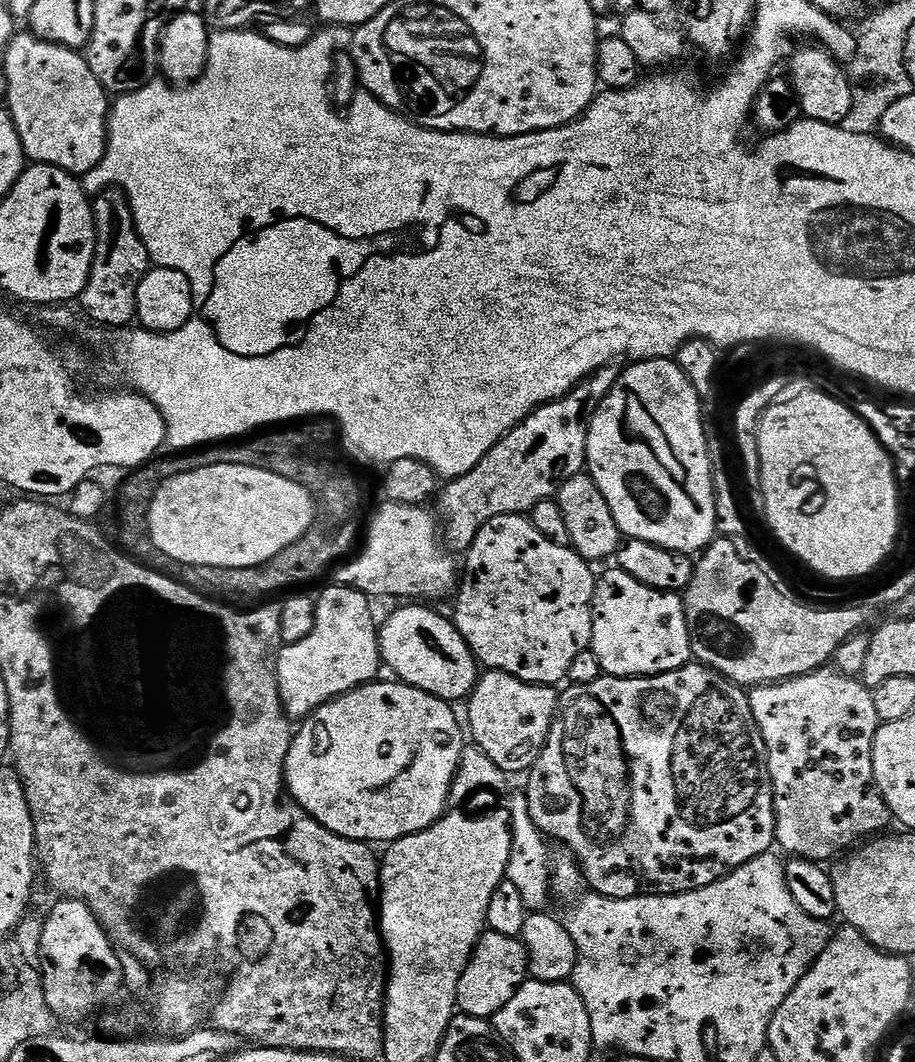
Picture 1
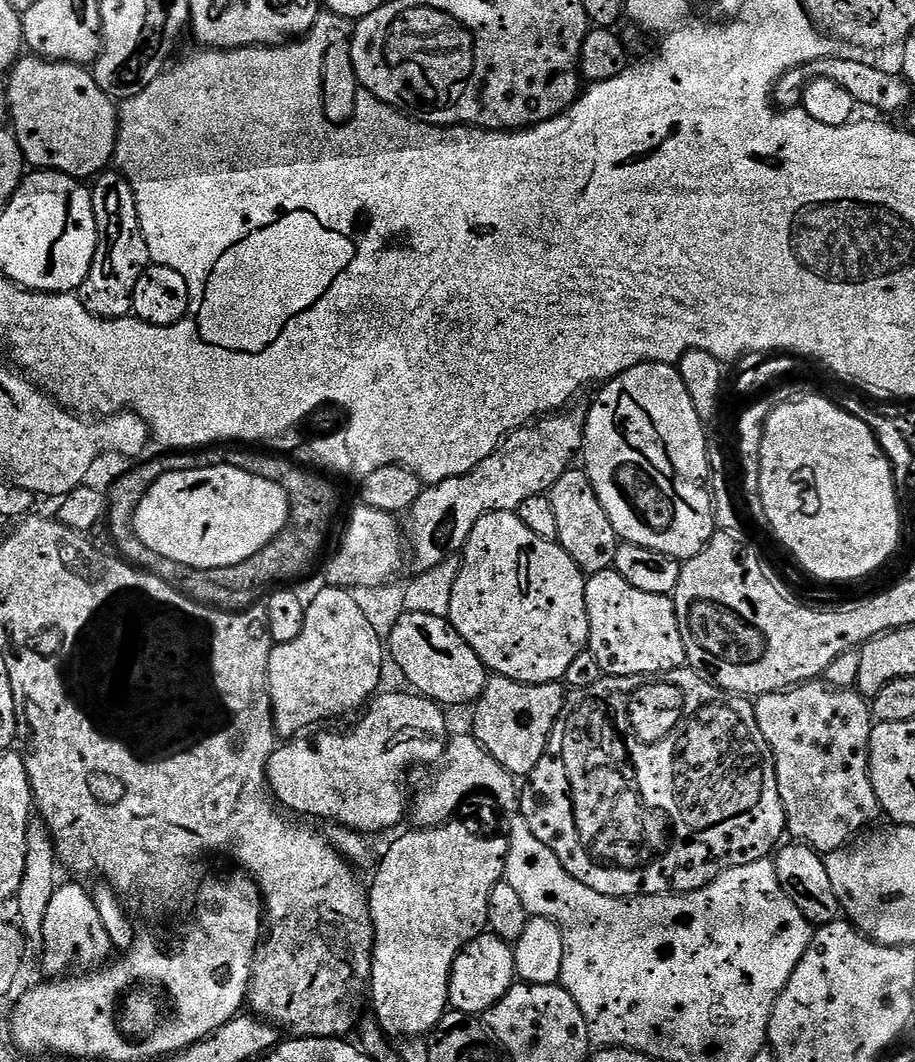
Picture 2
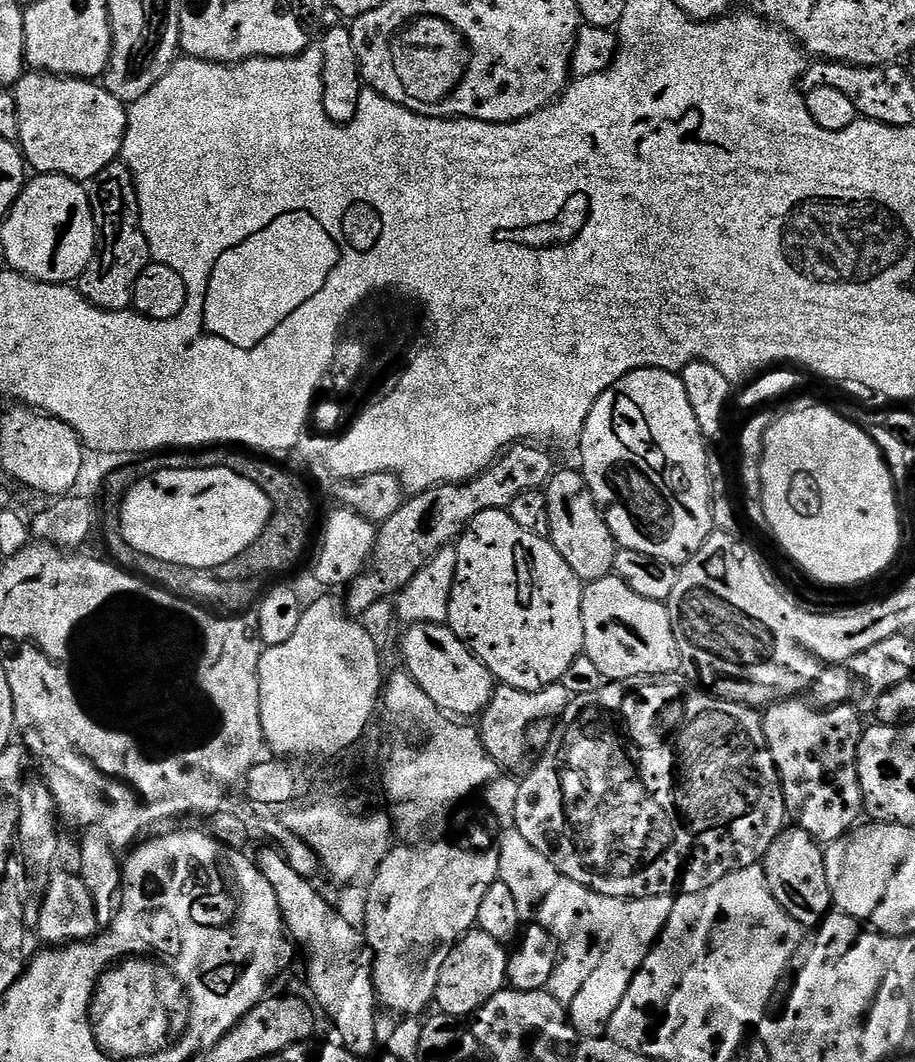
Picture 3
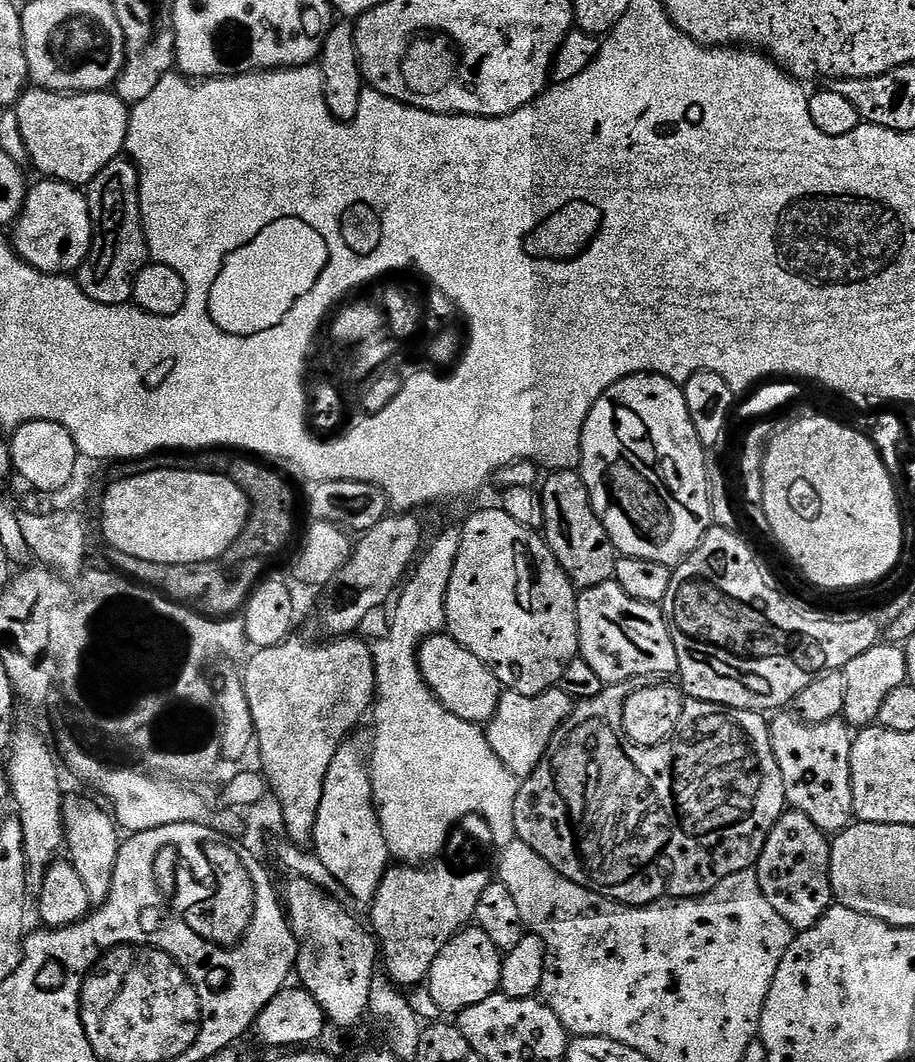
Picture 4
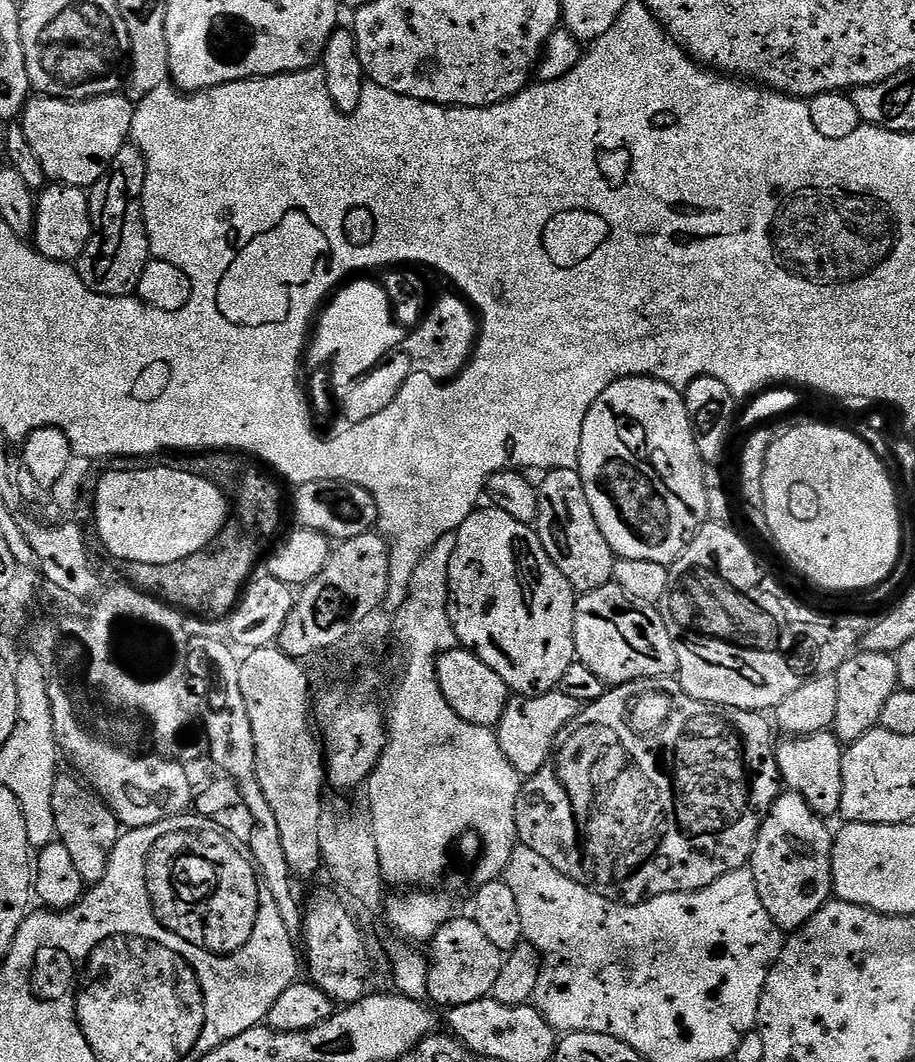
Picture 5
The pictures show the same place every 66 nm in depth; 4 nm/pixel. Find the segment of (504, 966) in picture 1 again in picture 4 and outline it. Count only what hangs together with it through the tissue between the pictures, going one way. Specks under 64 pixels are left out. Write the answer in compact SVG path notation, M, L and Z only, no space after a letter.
M469 926L455 932L442 946L434 966L428 971L426 991L437 1002L444 1014L458 1014L470 1006L478 1006L485 998L500 991L504 957L498 946L486 938L481 928Z

